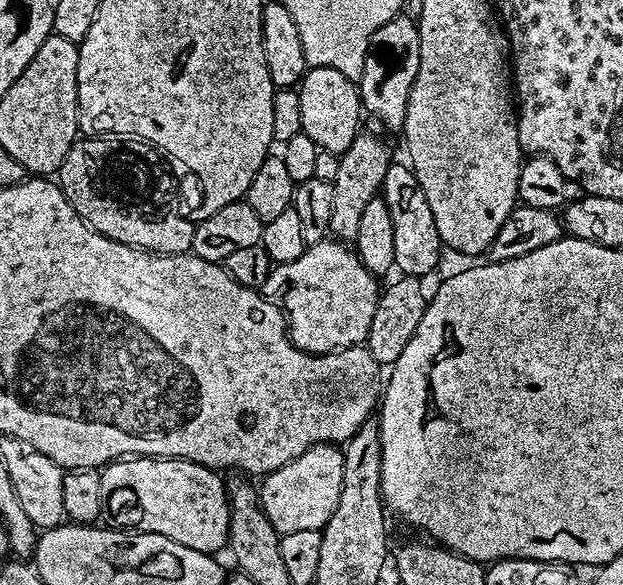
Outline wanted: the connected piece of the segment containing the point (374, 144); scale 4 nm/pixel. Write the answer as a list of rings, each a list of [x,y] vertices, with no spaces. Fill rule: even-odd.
[[[368,130],[358,132],[355,142],[351,142],[351,146],[347,146],[347,150],[340,153],[339,157],[338,174],[332,182],[335,206],[331,206],[329,232],[342,242],[353,242],[359,234],[359,221],[367,202],[378,199],[382,191],[391,157],[384,138]]]

